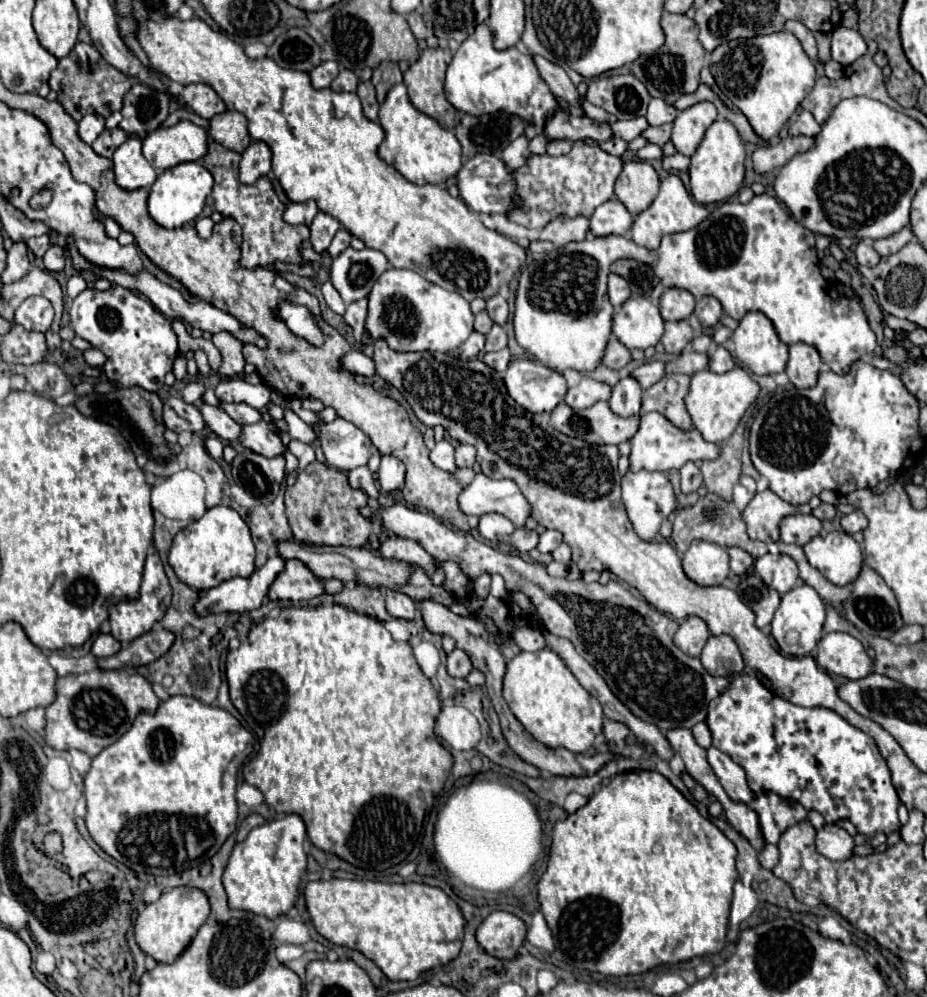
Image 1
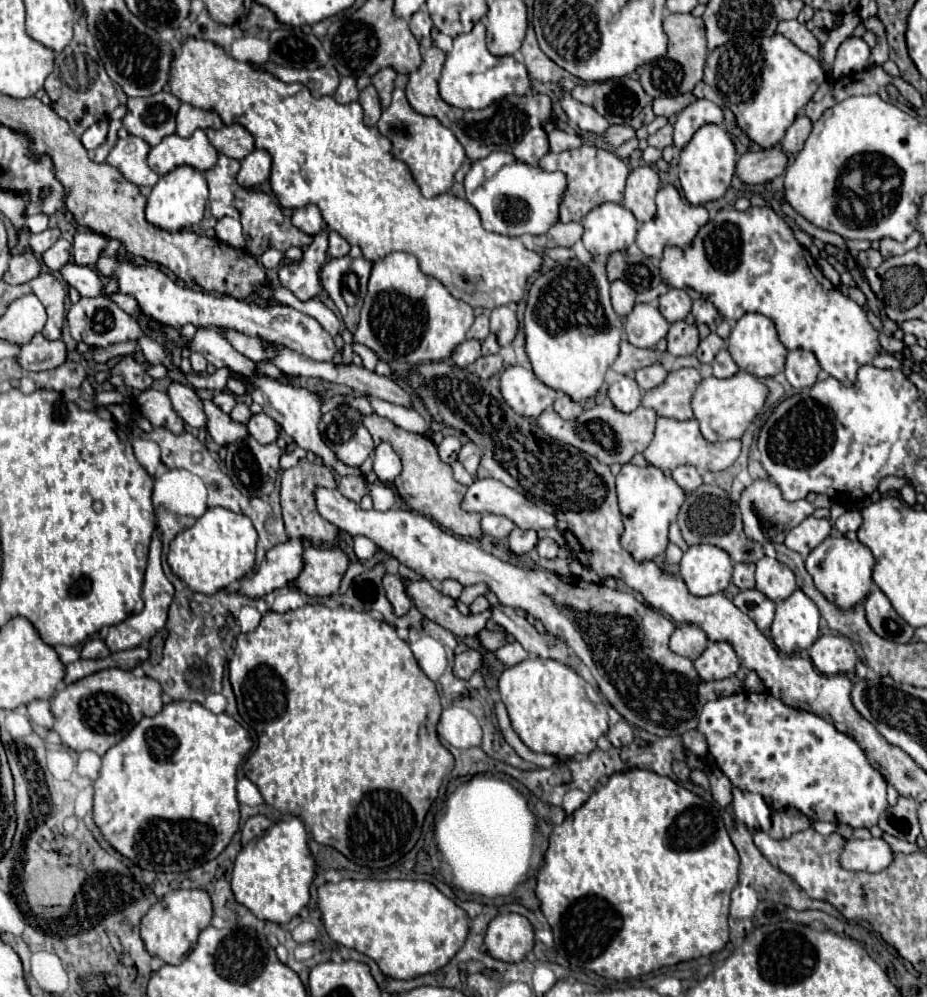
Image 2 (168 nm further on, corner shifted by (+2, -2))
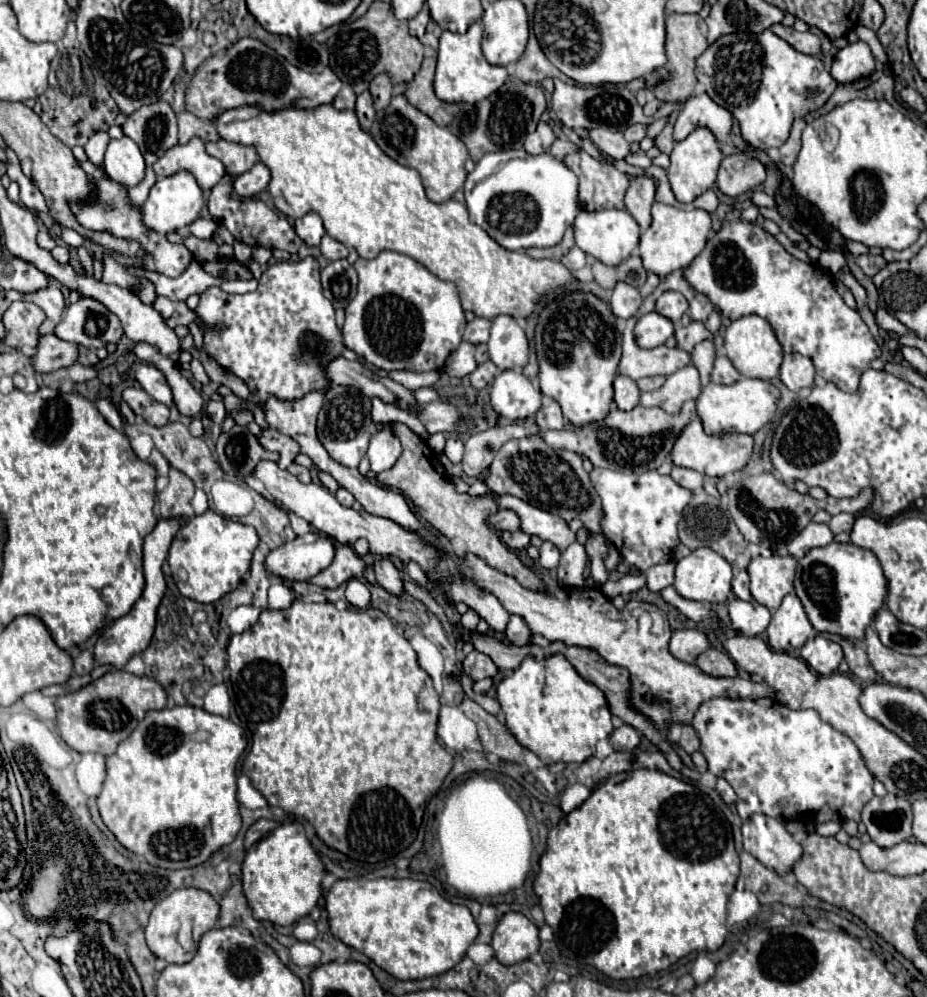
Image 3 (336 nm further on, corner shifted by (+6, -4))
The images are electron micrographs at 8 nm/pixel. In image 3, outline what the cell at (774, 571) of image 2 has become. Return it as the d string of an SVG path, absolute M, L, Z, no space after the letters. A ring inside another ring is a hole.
M789 554L753 558L747 566L753 600L765 604L769 610L777 610L781 600L793 590L795 566L797 560Z

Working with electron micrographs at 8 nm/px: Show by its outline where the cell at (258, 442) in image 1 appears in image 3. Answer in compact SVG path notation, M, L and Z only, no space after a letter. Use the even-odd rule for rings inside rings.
M139 342L135 346L135 356L143 362L149 362L151 366L155 366L157 370L163 372L163 376L167 378L167 384L173 392L173 402L177 406L177 410L183 416L199 416L203 412L203 398L201 394L191 386L191 382L181 374L177 362L173 362L169 356L157 352L157 348L153 348L151 344Z

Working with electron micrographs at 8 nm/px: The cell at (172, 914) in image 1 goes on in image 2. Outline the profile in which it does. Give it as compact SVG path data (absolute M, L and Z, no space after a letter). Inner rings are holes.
M175 890L155 902L143 916L141 940L145 942L145 948L151 956L161 958L165 964L181 964L197 942L199 932L211 924L211 916L213 908L205 890Z

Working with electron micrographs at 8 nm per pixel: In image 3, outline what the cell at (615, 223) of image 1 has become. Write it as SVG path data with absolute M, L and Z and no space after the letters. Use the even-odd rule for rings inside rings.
M581 210L573 222L573 230L575 244L589 256L609 266L617 266L623 260L627 260L639 244L639 224L627 210L599 210L599 212Z

